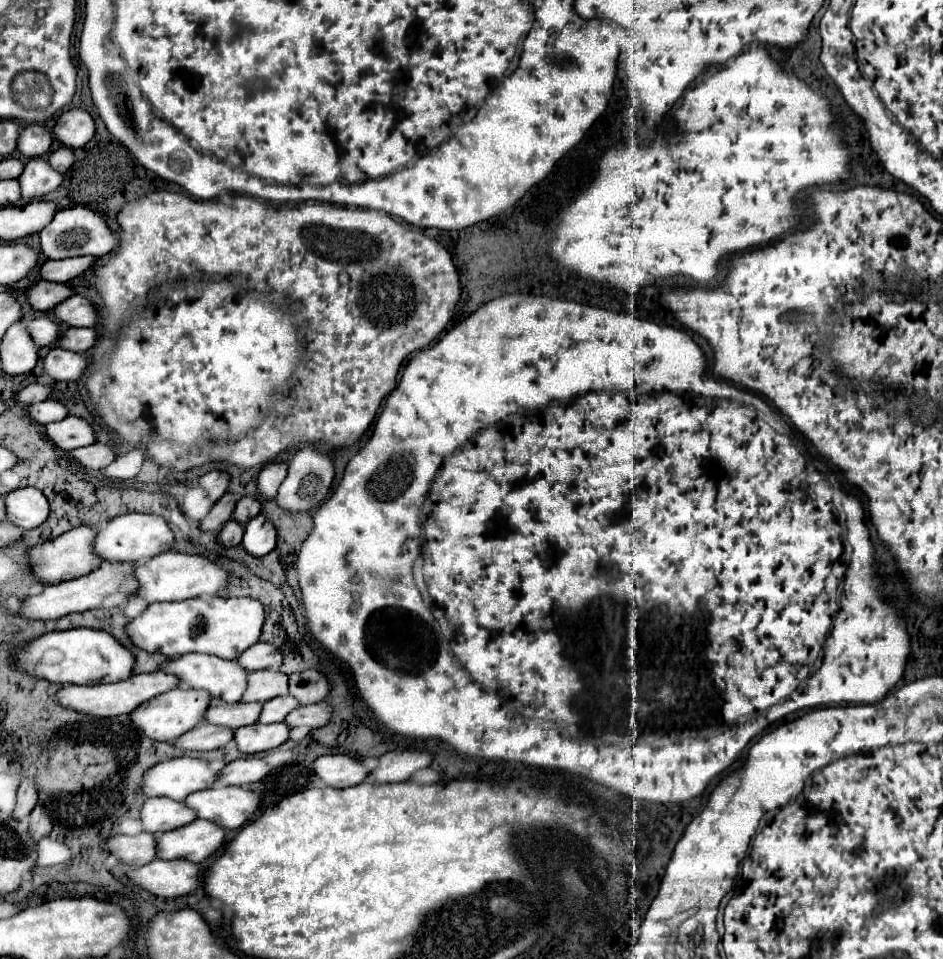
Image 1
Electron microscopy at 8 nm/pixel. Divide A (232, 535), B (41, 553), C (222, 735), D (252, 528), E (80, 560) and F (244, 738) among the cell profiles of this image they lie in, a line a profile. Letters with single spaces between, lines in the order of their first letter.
A
B E
C
D
F

